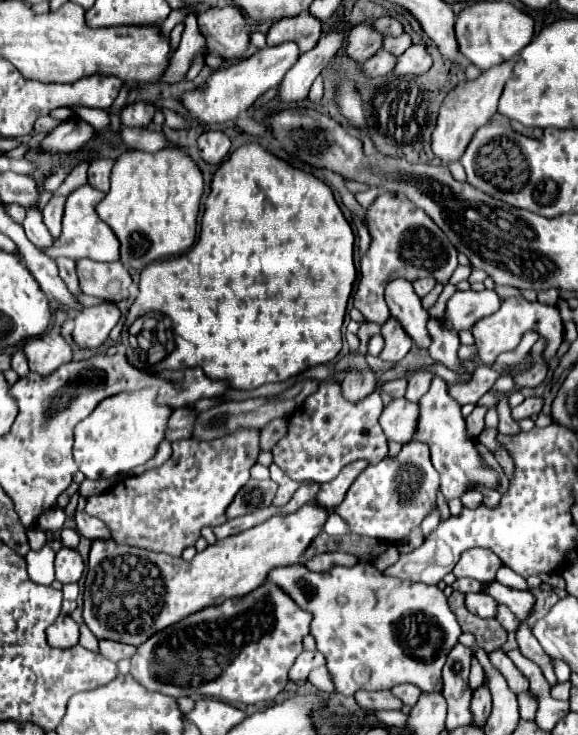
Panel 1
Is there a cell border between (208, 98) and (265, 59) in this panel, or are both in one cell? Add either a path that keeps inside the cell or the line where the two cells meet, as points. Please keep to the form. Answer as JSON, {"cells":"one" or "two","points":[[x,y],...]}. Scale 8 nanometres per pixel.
{"cells":"one","points":[[219,89],[255,75]]}

